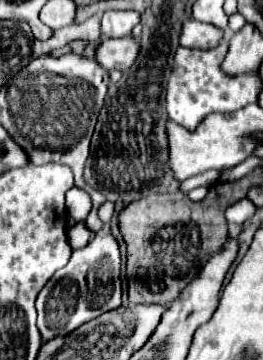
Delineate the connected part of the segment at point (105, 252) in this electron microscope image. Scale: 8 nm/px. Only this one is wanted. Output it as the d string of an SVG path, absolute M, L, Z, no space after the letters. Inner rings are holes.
M97 233L87 247L73 251L69 263L45 283L37 297L37 327L43 341L65 337L83 323L121 305L119 245L109 233ZM111 287L111 291L109 291Z

